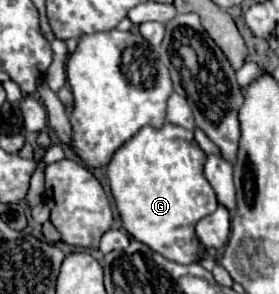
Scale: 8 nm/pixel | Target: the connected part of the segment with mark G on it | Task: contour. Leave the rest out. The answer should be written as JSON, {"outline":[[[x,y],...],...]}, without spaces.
{"outline":[[[166,122],[162,128],[144,126],[114,152],[106,166],[110,190],[124,228],[136,240],[178,264],[200,260],[204,248],[196,240],[194,226],[218,206],[216,192],[202,172],[204,160],[206,154],[196,144],[194,134]]]}

